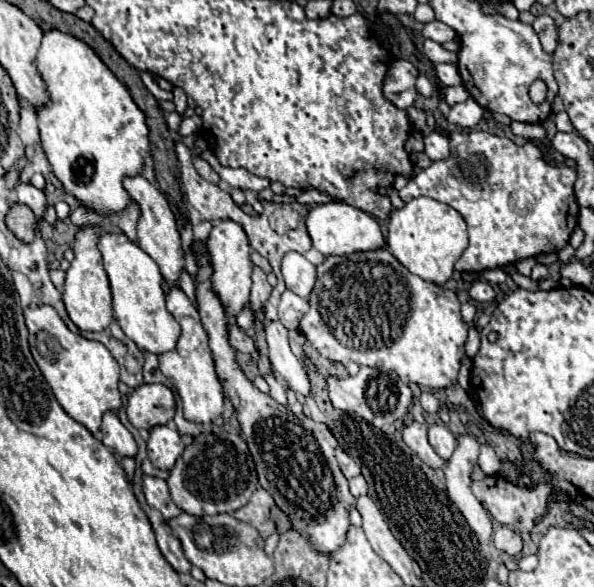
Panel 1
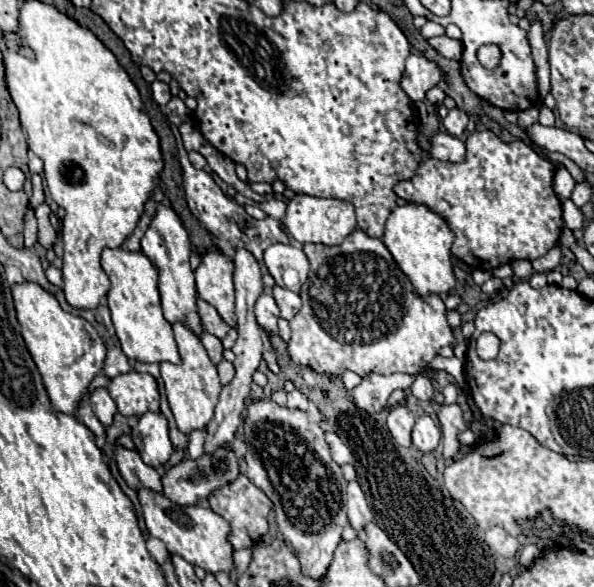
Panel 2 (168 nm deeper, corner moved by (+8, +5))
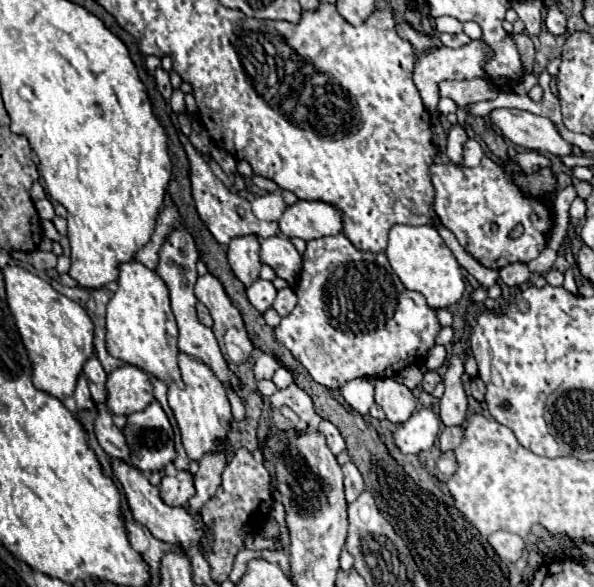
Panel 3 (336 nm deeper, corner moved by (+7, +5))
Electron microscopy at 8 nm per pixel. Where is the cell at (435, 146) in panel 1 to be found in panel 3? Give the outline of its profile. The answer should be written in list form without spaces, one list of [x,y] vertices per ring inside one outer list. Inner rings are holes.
[[[468,140],[464,146],[464,166],[478,166],[484,158],[484,150],[476,140]]]

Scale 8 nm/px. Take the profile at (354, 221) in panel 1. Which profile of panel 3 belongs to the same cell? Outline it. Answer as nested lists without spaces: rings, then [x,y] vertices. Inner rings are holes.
[[[300,200],[286,208],[278,228],[288,238],[322,238],[342,232],[342,214],[326,202]]]

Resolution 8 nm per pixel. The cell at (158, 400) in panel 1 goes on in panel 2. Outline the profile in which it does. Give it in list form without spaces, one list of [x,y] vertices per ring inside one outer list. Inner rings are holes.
[[[127,372],[111,380],[109,394],[123,416],[141,418],[145,412],[159,412],[159,390],[151,374]]]

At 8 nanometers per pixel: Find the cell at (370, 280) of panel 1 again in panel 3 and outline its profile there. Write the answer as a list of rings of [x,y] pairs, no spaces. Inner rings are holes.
[[[344,234],[310,240],[304,252],[302,274],[296,284],[298,304],[274,328],[276,340],[284,344],[292,356],[322,386],[336,390],[354,378],[392,378],[396,372],[426,358],[440,332],[436,312],[428,308],[426,298],[410,292],[394,274],[386,254],[370,254],[356,250]]]

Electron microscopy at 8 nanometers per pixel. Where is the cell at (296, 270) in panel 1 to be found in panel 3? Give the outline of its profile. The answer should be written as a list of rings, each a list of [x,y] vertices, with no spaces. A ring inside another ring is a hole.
[[[280,234],[264,238],[260,240],[260,244],[262,244],[262,250],[260,250],[262,262],[272,266],[280,278],[288,280],[290,284],[296,284],[300,266],[302,266],[302,256],[294,248],[294,244]]]

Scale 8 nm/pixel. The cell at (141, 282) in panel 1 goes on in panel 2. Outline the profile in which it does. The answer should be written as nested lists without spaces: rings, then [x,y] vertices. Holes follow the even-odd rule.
[[[105,248],[101,254],[101,266],[111,280],[111,288],[107,292],[107,304],[123,352],[131,360],[179,364],[177,342],[173,338],[171,324],[163,318],[159,302],[157,266],[143,252],[131,252],[123,248]]]

